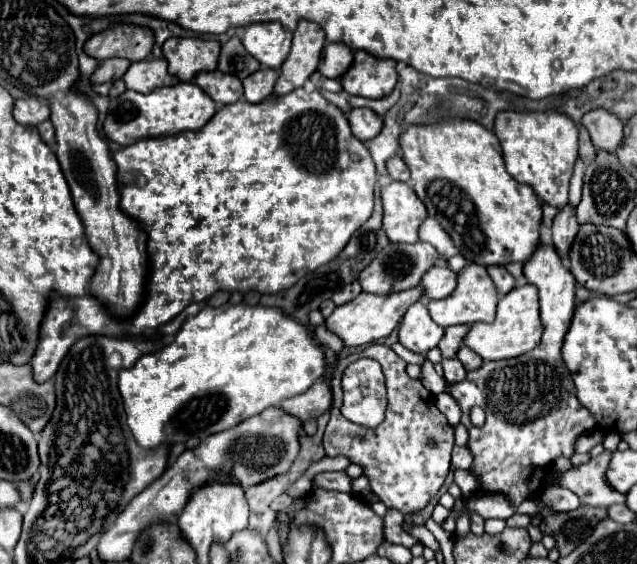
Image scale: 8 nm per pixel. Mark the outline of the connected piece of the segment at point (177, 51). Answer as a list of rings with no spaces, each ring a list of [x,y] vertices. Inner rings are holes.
[[[171,37],[163,45],[163,57],[169,63],[169,71],[179,81],[193,81],[199,71],[213,71],[213,69],[217,69],[219,47],[221,47],[219,41],[213,41],[213,39],[177,39],[177,37]]]

